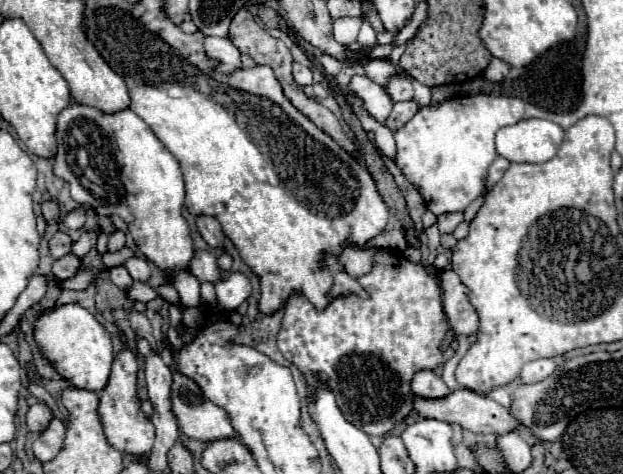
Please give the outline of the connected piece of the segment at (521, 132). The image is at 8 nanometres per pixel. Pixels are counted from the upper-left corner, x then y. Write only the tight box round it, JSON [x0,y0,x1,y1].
[495,119,563,163]

